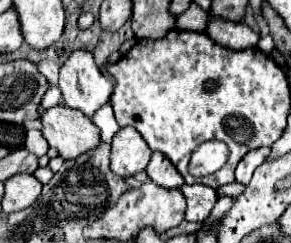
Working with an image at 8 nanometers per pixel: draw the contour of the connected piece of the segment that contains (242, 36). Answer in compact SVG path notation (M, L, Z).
M213 18L207 24L207 34L221 46L227 48L249 48L249 46L257 46L259 42L259 34L255 34L247 24L243 22L229 22L229 20L221 20L221 18Z

